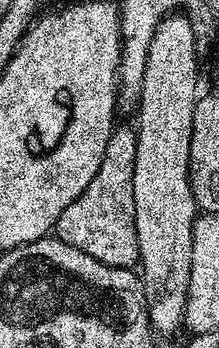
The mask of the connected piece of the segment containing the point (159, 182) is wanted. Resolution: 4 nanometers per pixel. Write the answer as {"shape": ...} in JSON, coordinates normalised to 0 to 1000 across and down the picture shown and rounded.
{"shape":[[[772,46],[721,69],[685,115],[667,195],[639,244],[639,342],[612,351],[621,445],[612,448],[612,632],[639,716],[630,784],[658,822],[680,928],[717,951],[785,948],[826,934],[836,879],[877,756],[877,647],[904,624],[877,532],[858,514],[868,402],[886,368],[895,270],[895,86],[858,46]]]}

